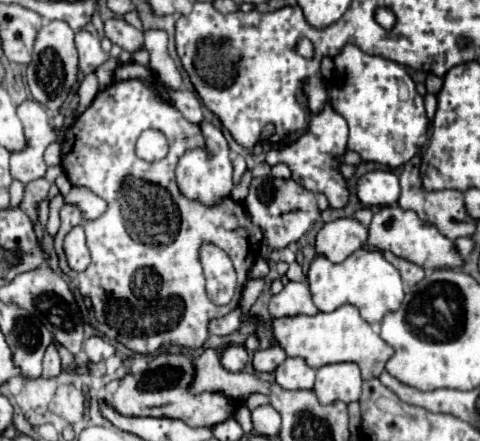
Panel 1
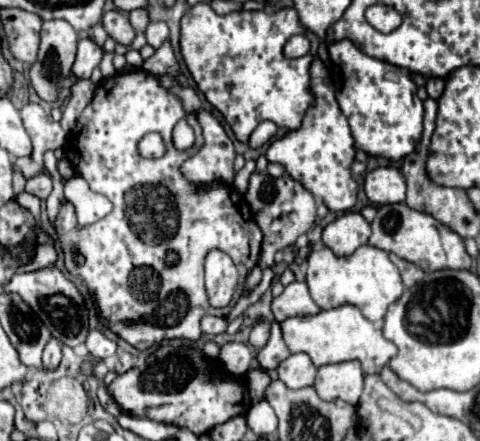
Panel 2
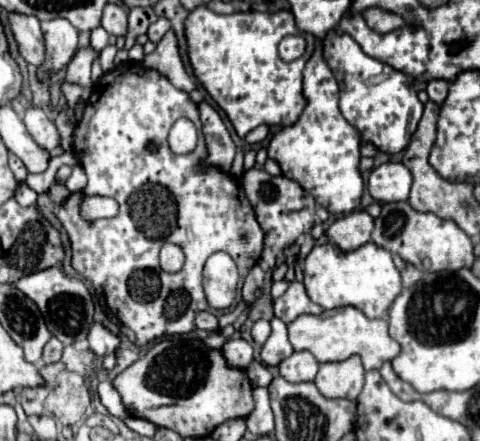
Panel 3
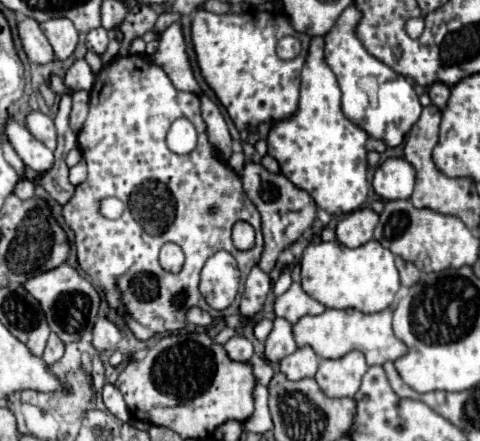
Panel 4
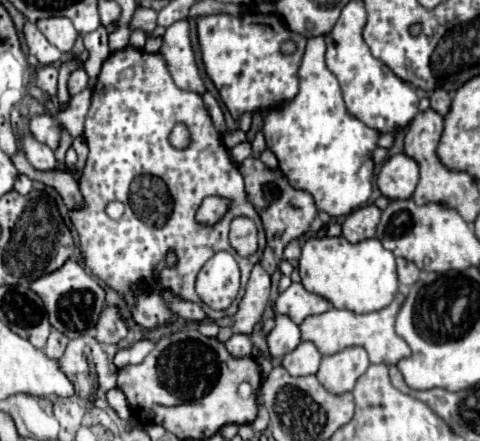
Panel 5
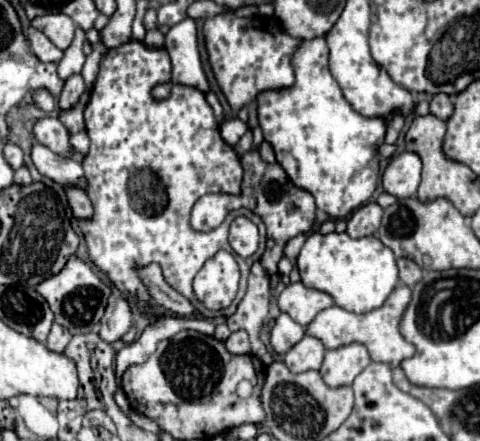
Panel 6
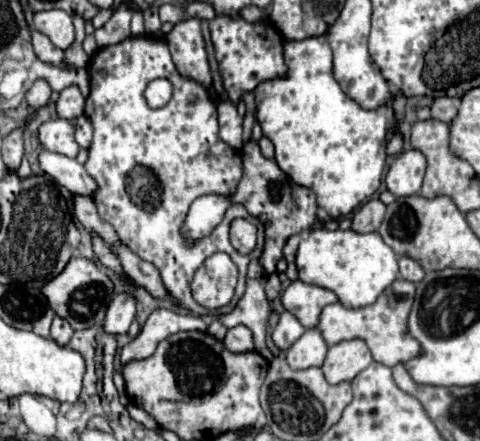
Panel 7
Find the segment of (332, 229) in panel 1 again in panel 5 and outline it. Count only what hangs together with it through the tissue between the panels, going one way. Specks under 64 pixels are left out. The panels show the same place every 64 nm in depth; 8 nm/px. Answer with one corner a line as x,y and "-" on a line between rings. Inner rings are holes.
374,204
362,206
354,210
342,224
342,236
350,242
360,242
366,238
374,238
376,228
380,224
380,210

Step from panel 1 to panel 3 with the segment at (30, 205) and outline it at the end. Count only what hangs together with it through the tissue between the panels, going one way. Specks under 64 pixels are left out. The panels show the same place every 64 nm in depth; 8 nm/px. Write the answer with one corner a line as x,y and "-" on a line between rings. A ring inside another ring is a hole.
48,168
48,170
42,172
42,174
28,174
26,184
28,184
32,190
36,190
38,194
42,194
42,192
48,192
48,188
50,188
52,182
54,182
54,176
56,176
56,170
50,172
50,168

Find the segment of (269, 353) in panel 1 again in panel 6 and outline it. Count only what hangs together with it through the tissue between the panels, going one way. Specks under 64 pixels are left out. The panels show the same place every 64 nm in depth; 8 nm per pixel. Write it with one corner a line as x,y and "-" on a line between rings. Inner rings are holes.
282,312
276,318
276,324
270,332
270,342
278,354
286,354
296,342
302,340
302,336
304,336
304,326
296,324
288,314

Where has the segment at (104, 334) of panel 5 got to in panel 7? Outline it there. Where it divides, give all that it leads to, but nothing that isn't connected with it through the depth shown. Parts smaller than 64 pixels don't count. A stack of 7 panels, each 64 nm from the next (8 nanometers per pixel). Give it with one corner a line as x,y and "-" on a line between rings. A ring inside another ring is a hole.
128,292
116,294
104,318
104,330
108,334
126,334
134,318
136,318
136,298

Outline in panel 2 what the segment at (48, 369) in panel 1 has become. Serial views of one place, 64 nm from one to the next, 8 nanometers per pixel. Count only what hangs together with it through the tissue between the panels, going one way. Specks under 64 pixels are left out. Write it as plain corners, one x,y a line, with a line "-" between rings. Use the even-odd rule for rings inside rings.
52,338
44,348
42,364
44,364
44,368
56,368
60,364
60,358
62,358
62,344
60,344
60,340

